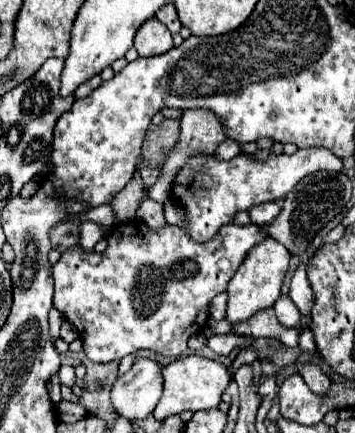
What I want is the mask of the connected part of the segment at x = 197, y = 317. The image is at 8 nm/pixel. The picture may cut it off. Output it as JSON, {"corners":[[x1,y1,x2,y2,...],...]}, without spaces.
{"corners":[[122,223,112,227,108,249,100,253,84,253,78,245,62,253,54,271,54,307,78,329,88,359,106,363,120,361,124,355,150,349,164,357,178,357,188,349,188,337,202,331,208,321,210,301,226,291,228,281,248,257,252,247,266,241,270,235,258,225,226,225,208,245,188,241,180,227,166,225,160,233,150,231,144,223]]}

